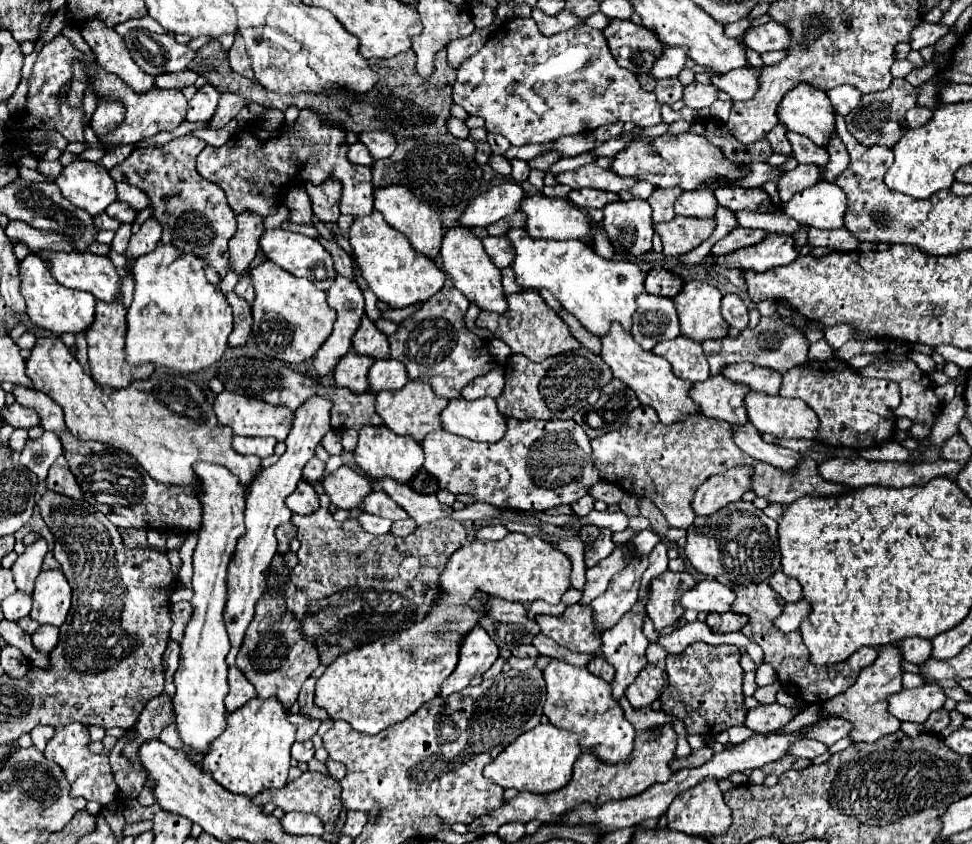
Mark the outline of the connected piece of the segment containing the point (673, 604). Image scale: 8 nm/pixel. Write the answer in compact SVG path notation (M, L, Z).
M667 570L661 576L651 580L649 600L645 604L645 610L653 620L653 626L657 632L663 630L665 626L671 626L683 614L683 608L679 606L679 598L691 586L695 586L695 578L687 572Z

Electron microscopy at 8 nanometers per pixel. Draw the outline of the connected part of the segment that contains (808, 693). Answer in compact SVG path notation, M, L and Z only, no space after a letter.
M759 582L759 584L751 584L751 586L741 586L741 588L735 588L735 592L737 592L737 598L735 598L731 610L749 616L749 622L741 628L741 632L745 636L749 636L751 640L755 640L763 648L765 662L769 662L773 666L781 686L797 702L819 704L827 698L833 698L833 696L845 692L855 682L859 672L877 658L877 650L865 646L865 648L859 648L855 654L851 654L851 658L847 658L835 666L815 666L809 660L807 646L803 644L799 630L784 633L775 628L773 620L783 612L783 600L771 590L769 584Z

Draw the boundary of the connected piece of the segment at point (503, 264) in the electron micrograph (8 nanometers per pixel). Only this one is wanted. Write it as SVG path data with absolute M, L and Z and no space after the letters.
M487 236L487 238L483 238L483 246L497 268L507 268L513 262L513 248L507 238Z

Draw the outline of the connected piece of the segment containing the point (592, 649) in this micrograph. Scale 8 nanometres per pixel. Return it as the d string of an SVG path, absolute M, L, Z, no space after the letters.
M573 604L559 616L537 614L535 622L545 636L573 652L599 654L601 650L603 630L599 630L599 624L593 620L591 606Z

